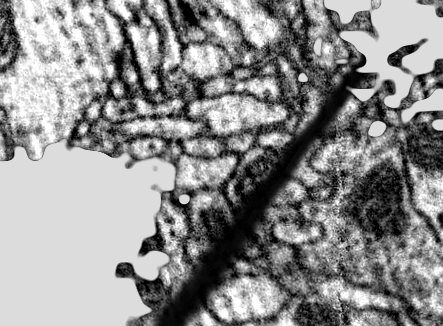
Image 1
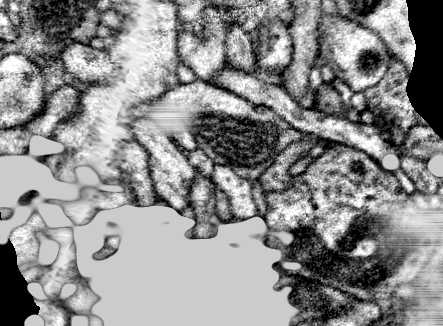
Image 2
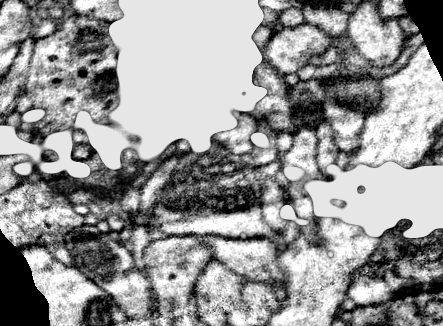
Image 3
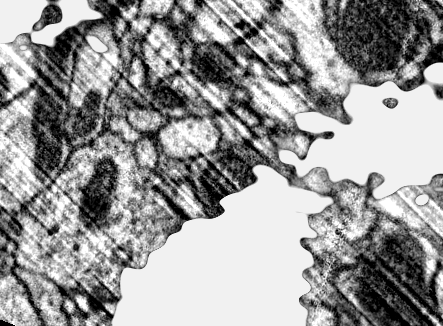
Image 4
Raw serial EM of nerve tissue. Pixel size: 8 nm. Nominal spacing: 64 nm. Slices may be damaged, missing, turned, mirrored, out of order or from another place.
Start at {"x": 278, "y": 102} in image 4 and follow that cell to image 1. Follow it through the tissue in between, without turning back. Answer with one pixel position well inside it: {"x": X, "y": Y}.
{"x": 226, "y": 114}

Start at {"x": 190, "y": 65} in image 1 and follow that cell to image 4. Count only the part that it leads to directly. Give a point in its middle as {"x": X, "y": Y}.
{"x": 269, "y": 43}

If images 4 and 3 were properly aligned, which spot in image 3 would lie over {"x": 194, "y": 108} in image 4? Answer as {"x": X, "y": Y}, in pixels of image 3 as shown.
{"x": 260, "y": 113}

